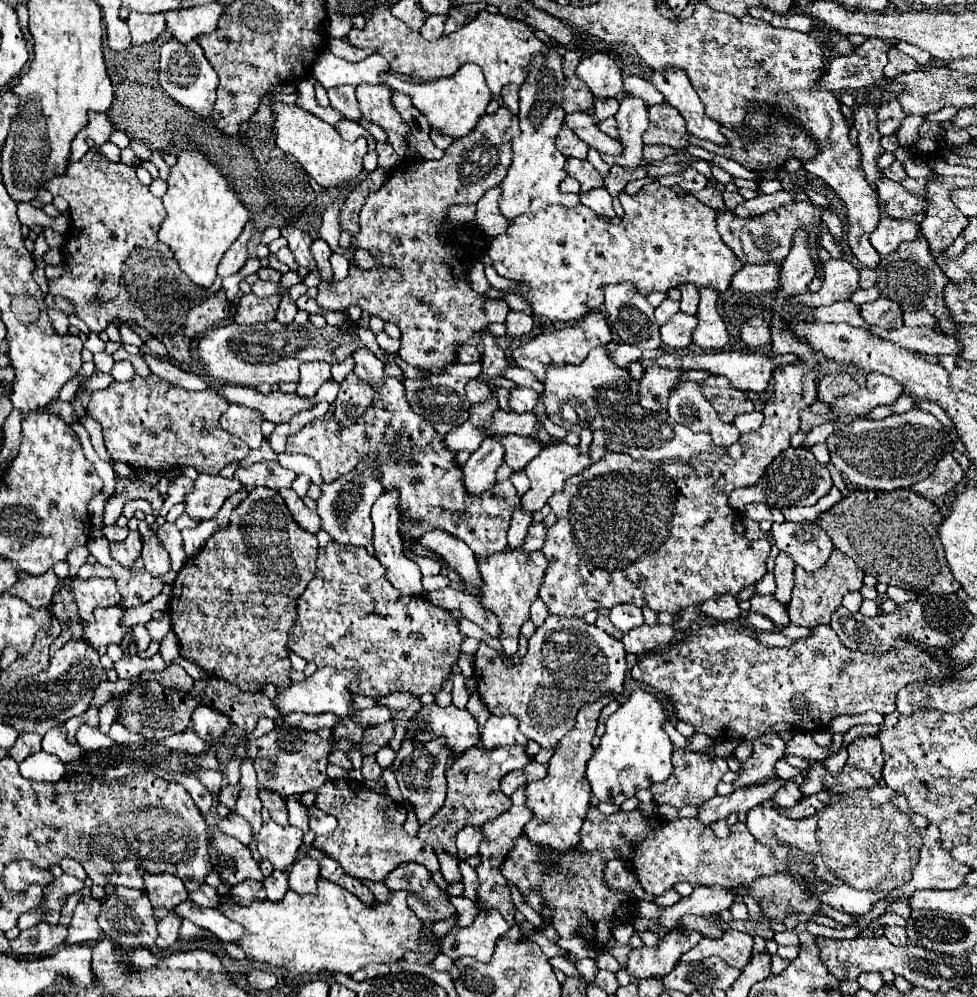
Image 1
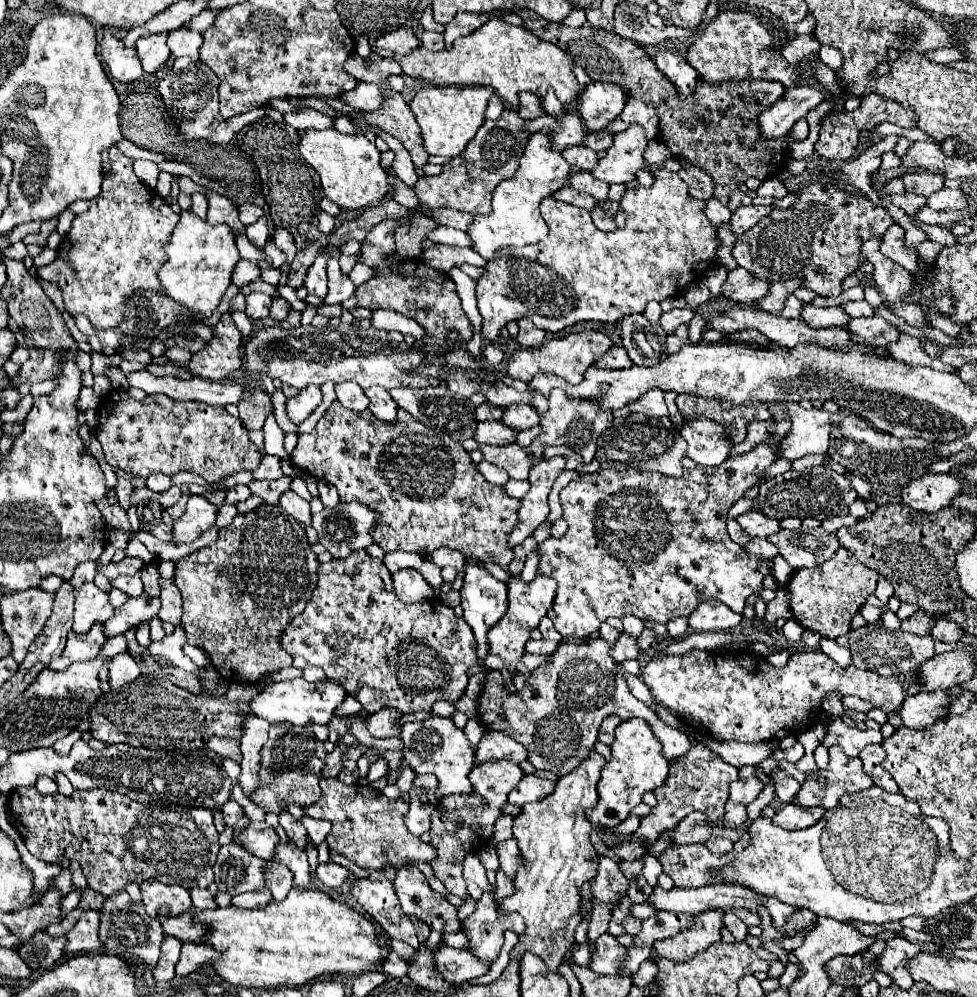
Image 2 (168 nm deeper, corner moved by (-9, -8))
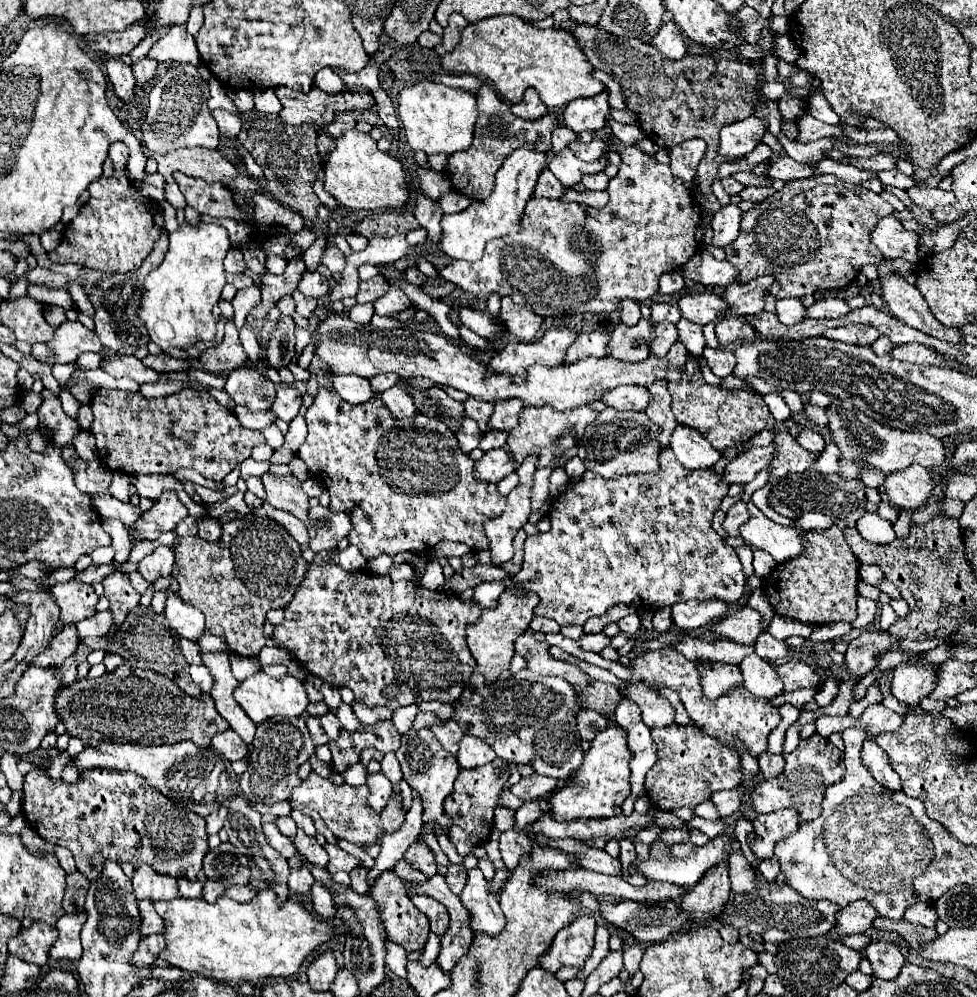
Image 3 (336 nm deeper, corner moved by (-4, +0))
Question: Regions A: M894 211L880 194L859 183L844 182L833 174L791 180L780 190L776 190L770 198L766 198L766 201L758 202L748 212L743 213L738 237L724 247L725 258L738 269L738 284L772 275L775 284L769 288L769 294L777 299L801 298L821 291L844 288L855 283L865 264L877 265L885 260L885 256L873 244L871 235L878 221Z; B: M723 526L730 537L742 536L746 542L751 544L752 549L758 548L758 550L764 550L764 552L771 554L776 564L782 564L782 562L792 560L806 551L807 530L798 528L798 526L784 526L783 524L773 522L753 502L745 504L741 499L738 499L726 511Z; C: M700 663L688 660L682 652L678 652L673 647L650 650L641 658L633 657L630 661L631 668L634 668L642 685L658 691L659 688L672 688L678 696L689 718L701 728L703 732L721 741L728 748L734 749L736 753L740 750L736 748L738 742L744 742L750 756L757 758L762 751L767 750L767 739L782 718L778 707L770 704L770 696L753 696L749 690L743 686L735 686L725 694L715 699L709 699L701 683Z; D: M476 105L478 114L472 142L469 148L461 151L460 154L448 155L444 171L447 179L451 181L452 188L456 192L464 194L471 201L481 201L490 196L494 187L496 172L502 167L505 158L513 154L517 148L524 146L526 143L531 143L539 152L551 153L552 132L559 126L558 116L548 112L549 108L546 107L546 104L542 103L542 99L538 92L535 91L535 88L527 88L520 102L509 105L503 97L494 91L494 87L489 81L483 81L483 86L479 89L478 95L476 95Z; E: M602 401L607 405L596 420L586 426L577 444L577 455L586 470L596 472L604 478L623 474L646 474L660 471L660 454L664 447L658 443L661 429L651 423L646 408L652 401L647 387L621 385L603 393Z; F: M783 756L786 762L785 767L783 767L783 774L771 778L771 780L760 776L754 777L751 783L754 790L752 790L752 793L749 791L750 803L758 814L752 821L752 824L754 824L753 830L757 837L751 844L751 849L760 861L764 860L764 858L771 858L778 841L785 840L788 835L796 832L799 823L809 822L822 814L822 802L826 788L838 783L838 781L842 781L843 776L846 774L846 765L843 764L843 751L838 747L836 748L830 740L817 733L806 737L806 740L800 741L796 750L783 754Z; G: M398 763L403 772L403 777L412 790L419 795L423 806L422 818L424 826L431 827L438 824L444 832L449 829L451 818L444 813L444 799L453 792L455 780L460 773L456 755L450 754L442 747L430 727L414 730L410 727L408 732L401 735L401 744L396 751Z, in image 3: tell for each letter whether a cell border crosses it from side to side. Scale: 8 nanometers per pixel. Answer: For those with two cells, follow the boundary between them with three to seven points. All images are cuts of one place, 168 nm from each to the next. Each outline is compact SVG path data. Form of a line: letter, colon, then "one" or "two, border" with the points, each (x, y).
A: one
B: two, border (747, 504), (748, 519), (739, 528), (740, 535)
C: one
D: two, border (510, 105), (509, 109), (515, 115), (524, 119), (535, 119), (547, 112)
E: two, border (607, 407), (611, 406), (618, 410), (644, 411)
F: two, border (758, 815), (767, 811), (790, 807), (798, 813), (799, 822)
G: one

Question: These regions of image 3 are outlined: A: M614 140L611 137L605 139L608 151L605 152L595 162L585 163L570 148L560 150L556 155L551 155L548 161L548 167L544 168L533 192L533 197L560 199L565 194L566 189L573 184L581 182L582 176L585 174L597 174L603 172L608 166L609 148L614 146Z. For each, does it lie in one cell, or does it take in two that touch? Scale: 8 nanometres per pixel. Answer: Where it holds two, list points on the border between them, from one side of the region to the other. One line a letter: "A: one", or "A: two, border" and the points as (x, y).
A: two, border (548, 167), (547, 169), (566, 188)

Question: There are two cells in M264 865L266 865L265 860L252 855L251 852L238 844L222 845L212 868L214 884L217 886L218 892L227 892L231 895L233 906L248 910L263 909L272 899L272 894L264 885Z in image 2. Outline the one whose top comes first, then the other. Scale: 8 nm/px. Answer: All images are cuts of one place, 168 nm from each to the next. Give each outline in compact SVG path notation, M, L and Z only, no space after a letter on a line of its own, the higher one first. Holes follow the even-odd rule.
M238 844L222 845L212 868L214 884L218 892L227 892L231 897L257 889L266 889L264 865L265 860L252 855Z
M257 889L251 892L244 892L244 894L236 894L232 896L231 904L237 908L258 910L263 909L271 902L272 894L268 889Z

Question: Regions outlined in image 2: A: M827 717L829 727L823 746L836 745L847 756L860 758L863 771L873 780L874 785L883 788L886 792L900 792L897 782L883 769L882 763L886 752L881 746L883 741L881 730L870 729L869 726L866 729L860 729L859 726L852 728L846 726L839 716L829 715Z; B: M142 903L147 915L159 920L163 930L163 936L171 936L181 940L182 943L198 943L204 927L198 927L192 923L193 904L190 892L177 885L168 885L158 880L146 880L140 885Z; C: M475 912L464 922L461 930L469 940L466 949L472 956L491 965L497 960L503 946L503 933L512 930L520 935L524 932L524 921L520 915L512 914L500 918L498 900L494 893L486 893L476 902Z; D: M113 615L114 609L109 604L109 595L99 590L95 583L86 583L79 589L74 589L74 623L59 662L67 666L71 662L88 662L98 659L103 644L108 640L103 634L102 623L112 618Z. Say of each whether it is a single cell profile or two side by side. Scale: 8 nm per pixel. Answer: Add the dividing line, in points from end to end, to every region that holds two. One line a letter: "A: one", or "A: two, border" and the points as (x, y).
A: two, border (880, 743), (867, 745), (858, 754), (858, 757)
B: two, border (191, 911), (171, 915), (162, 906), (155, 913), (156, 917)
C: one
D: two, border (101, 623), (96, 622), (86, 632), (77, 633), (72, 631)

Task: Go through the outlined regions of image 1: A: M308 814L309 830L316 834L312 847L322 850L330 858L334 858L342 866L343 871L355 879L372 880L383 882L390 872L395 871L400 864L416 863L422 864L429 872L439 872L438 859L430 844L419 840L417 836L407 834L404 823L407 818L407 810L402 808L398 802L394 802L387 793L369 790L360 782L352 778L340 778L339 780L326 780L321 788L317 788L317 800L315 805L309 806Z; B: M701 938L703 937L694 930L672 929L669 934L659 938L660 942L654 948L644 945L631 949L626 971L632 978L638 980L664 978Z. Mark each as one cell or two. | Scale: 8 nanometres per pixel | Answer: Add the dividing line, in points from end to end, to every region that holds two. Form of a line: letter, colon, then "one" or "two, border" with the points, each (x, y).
A: two, border (315, 805), (331, 813), (337, 819), (337, 825), (330, 833), (327, 835), (316, 835)
B: one

